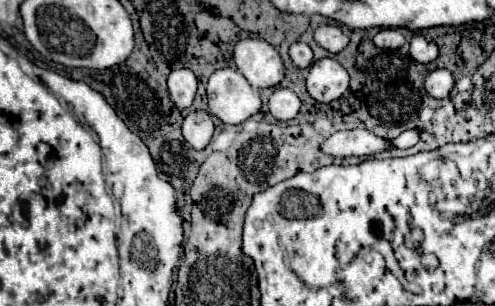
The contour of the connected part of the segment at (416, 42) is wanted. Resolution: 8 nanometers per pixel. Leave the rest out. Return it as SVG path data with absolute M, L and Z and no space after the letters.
M415 35L411 39L411 57L417 61L417 63L431 63L433 59L437 59L437 45L433 41L427 41L423 35Z

